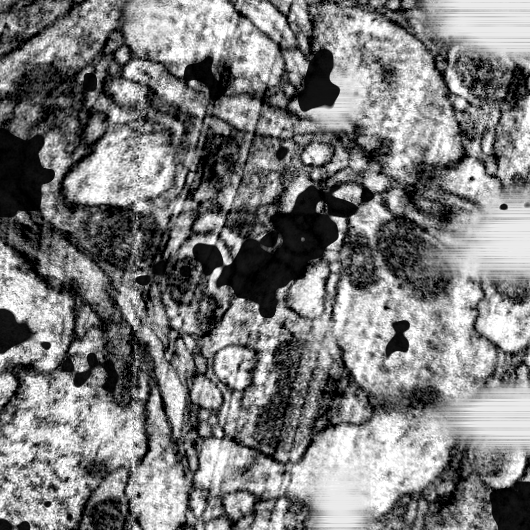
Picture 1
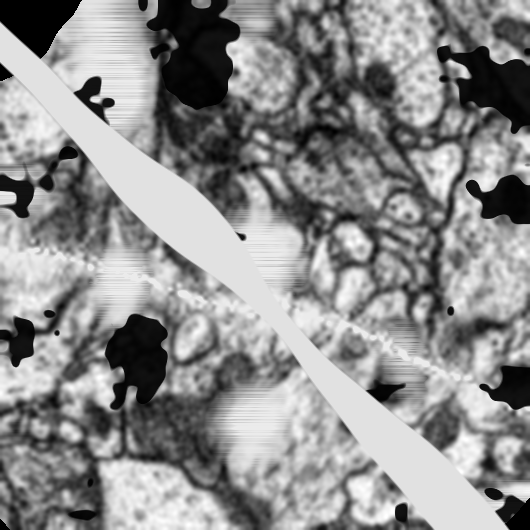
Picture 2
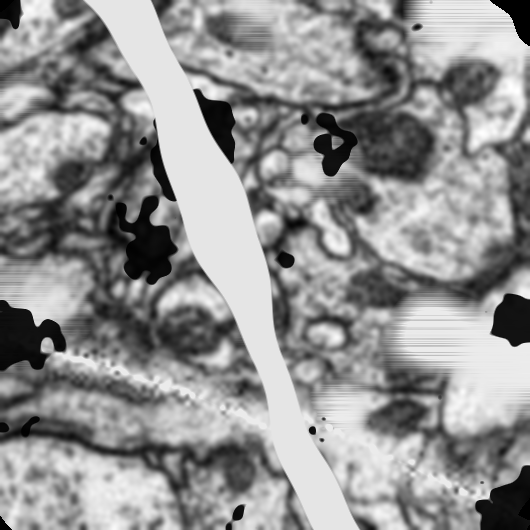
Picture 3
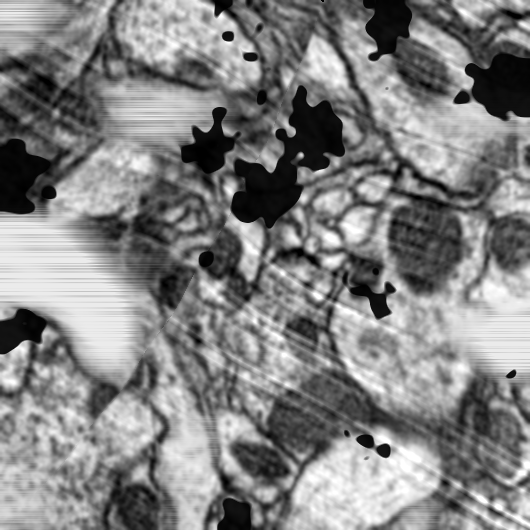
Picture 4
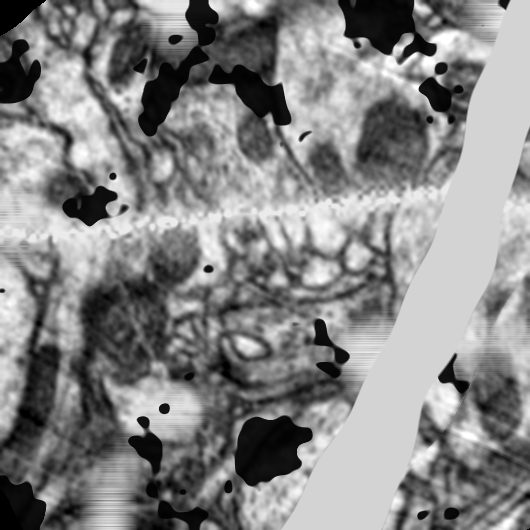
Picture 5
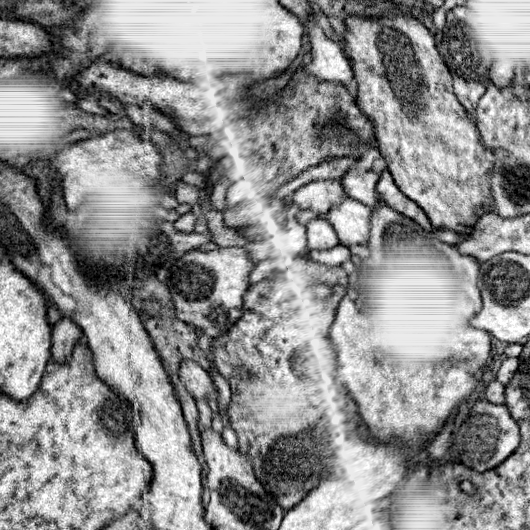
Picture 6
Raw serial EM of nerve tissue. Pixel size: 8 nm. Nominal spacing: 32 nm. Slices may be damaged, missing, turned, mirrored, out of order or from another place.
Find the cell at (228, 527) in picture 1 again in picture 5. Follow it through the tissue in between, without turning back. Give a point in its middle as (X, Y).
(85, 28)

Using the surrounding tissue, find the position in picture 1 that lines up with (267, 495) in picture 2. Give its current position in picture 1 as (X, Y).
(420, 388)

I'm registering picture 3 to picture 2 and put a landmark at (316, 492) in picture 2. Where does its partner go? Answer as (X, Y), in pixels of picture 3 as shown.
(472, 187)

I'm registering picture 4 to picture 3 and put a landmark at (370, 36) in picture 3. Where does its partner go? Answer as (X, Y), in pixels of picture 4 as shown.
(497, 147)

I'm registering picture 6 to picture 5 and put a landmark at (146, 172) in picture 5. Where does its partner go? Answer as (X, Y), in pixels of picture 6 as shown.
(181, 383)

